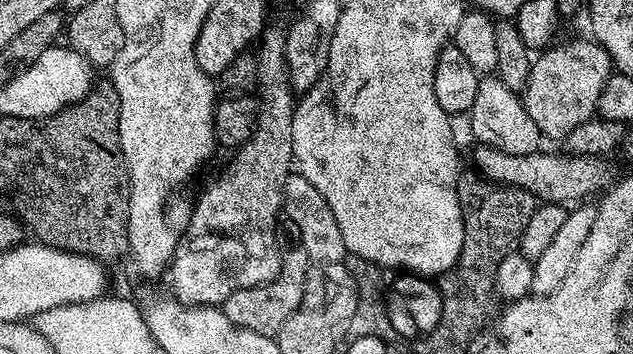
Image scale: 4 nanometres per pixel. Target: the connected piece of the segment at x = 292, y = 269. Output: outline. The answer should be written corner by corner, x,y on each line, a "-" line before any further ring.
294,247
288,250
286,248
281,254
281,269
270,281
264,281
255,287
236,289
234,293
227,295
227,299
223,302
225,318
240,329
255,331
264,337
273,337
279,331
279,327
283,327
285,320
297,310
303,297
303,283
307,279
310,264
305,249

